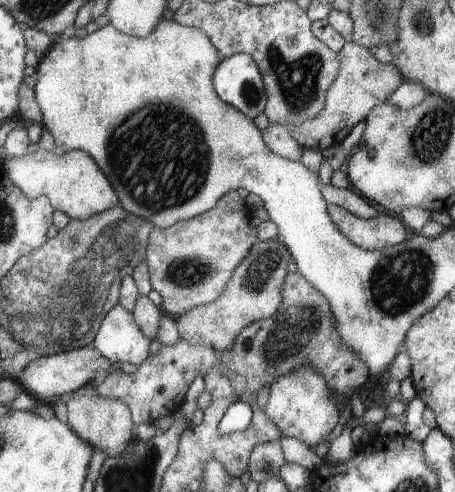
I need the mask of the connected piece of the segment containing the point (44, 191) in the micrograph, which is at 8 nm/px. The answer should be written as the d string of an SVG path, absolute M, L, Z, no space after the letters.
M37 150L35 154L3 160L1 170L27 198L35 200L39 196L47 196L51 206L55 206L57 212L67 214L71 220L85 222L97 214L103 214L105 210L111 210L119 202L107 176L99 170L97 162L83 150L71 152Z

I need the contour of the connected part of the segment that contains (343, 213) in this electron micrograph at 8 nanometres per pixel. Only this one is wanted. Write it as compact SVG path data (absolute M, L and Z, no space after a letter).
M329 206L327 208L333 224L339 228L343 236L347 236L355 246L365 252L385 250L391 246L399 246L409 240L409 232L405 226L393 216L379 216L371 220L359 220L349 214L345 208Z

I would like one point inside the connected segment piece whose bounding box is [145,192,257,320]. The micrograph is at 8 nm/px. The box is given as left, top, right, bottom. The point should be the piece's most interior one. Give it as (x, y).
(190, 264)

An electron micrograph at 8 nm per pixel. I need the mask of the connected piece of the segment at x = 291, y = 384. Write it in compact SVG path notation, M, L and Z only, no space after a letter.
M297 366L291 374L275 380L269 386L269 396L265 402L265 416L277 424L283 438L299 440L305 446L319 444L321 438L325 438L335 424L339 422L339 410L331 398L331 390L327 388L325 378L315 372L313 366Z

